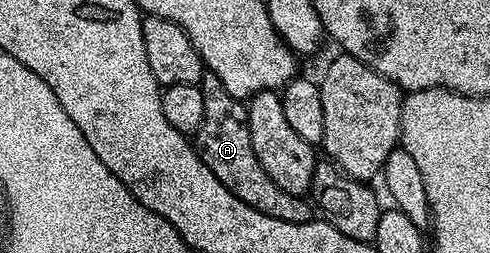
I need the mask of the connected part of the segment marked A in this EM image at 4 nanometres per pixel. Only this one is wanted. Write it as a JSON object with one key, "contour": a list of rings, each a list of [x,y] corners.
{"contour":[[[208,70],[199,86],[203,93],[203,125],[199,125],[197,130],[195,146],[203,165],[207,165],[207,169],[211,169],[211,173],[215,173],[215,177],[219,177],[226,189],[239,197],[239,201],[251,205],[251,209],[259,209],[259,213],[267,213],[267,217],[275,217],[275,221],[310,222],[315,215],[310,200],[279,189],[279,185],[267,177],[267,169],[259,165],[259,157],[255,157],[255,149],[251,145],[248,106],[231,97],[223,81]]]}

